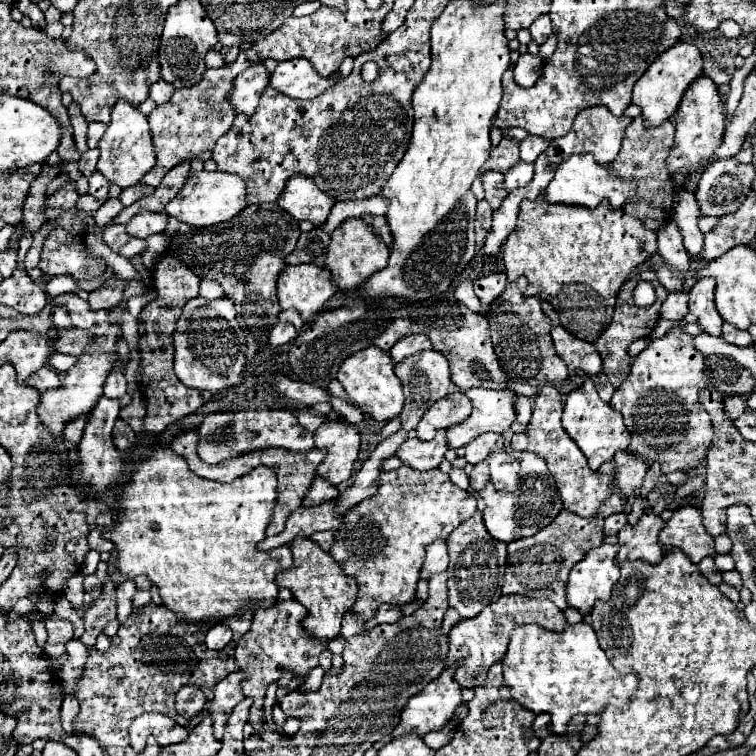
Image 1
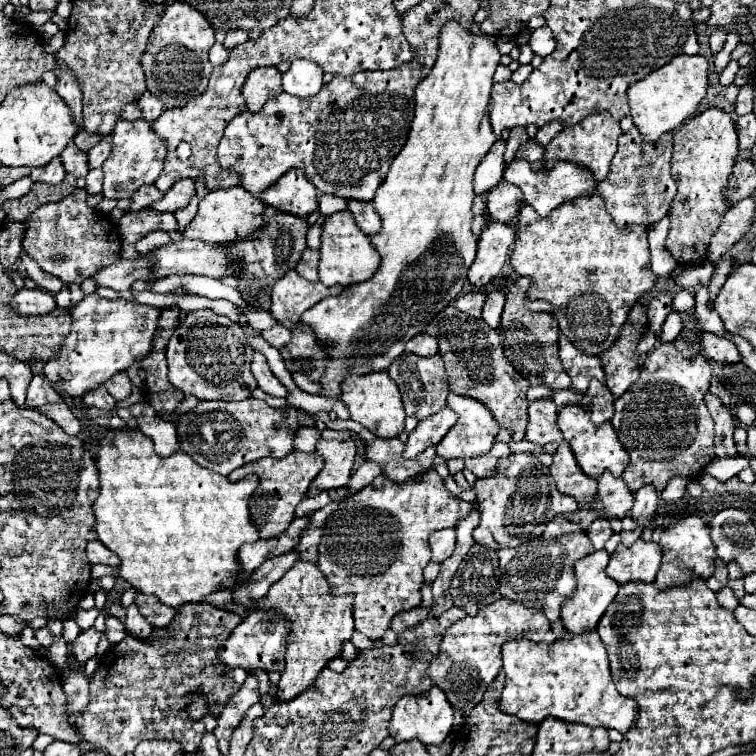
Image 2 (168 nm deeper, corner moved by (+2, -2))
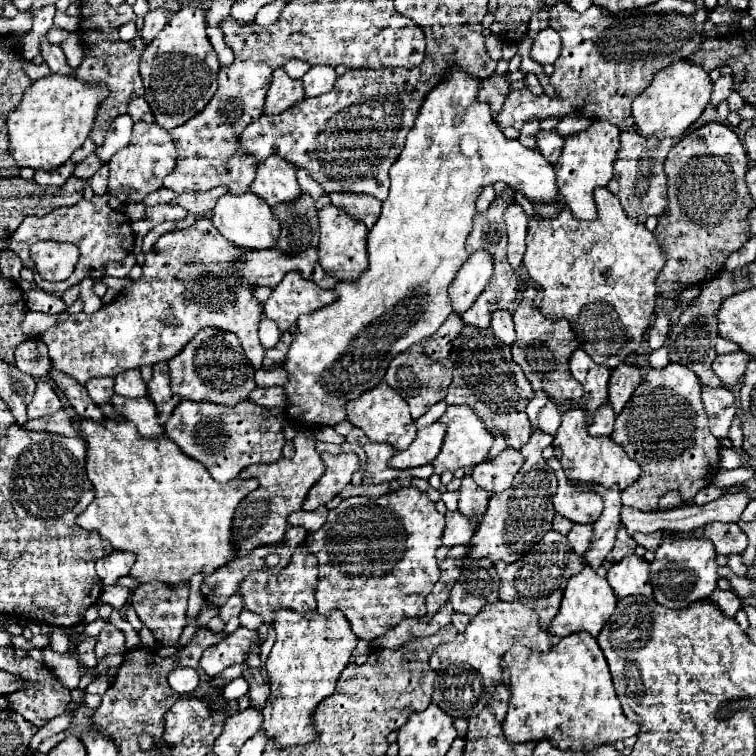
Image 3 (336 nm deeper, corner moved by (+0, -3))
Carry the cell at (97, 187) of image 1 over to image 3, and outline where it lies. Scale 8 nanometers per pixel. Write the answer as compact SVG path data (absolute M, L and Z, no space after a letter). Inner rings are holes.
M106 164L90 178L90 186L92 186L94 194L106 194L108 192L108 166Z

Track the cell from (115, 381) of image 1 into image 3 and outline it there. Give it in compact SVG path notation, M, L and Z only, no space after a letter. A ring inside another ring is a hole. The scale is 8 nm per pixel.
M132 368L128 372L122 372L114 378L116 386L114 386L114 392L116 394L122 394L126 398L142 398L146 396L146 384L140 376L140 368Z

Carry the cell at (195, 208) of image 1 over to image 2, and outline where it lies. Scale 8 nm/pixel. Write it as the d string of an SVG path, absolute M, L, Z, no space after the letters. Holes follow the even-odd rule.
M240 185L208 191L204 199L200 199L198 213L186 225L182 237L200 239L208 243L232 243L236 239L248 239L248 237L252 239L258 235L256 229L262 225L262 211L264 211L262 199L252 199L252 195L248 195L248 191L244 191L244 187Z

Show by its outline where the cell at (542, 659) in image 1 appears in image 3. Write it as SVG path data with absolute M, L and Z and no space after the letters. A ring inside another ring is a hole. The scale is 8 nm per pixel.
M588 632L564 636L550 652L534 652L514 644L504 654L502 682L510 684L512 692L508 714L502 722L504 736L512 744L552 740L594 748L638 734L638 726L620 708L606 658L596 638Z

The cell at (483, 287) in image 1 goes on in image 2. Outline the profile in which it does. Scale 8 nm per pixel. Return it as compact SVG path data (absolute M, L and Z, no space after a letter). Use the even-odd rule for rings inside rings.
M492 289L486 293L486 301L484 301L484 311L482 311L482 319L496 329L500 325L500 315L502 315L502 307L504 307L504 293L500 289Z

